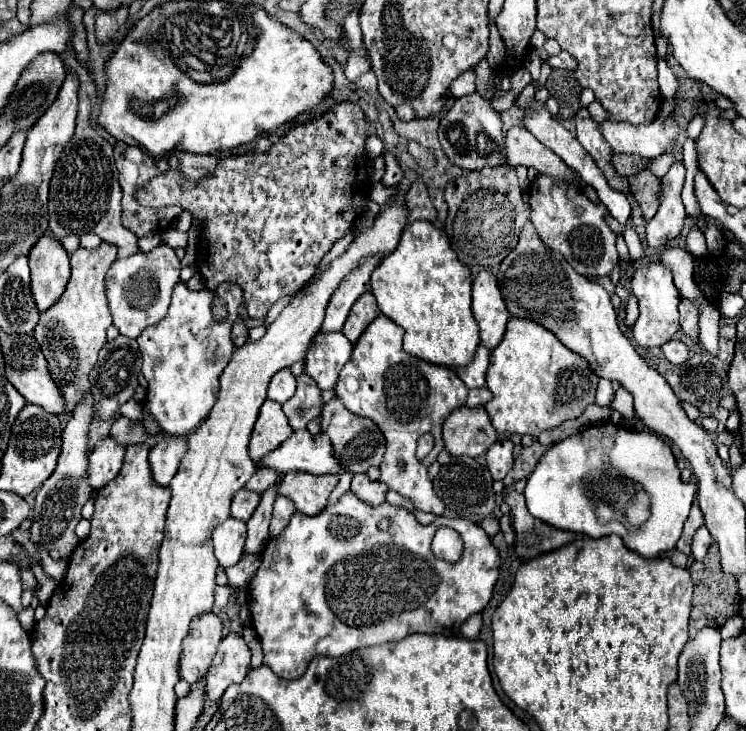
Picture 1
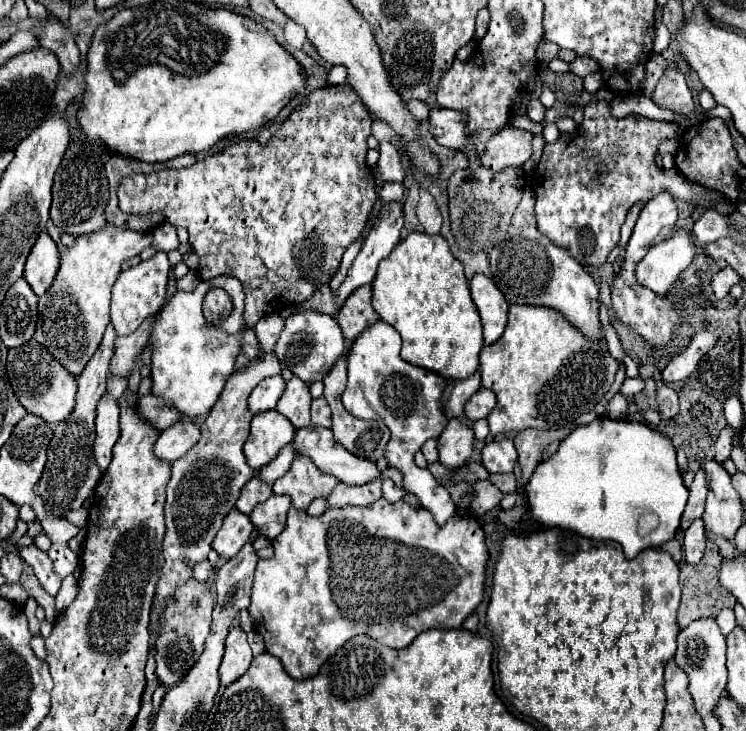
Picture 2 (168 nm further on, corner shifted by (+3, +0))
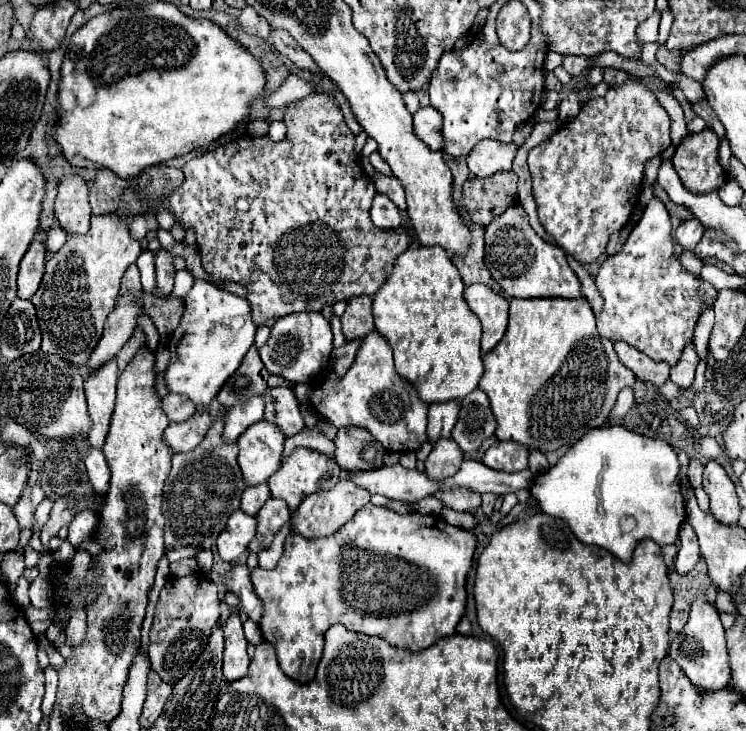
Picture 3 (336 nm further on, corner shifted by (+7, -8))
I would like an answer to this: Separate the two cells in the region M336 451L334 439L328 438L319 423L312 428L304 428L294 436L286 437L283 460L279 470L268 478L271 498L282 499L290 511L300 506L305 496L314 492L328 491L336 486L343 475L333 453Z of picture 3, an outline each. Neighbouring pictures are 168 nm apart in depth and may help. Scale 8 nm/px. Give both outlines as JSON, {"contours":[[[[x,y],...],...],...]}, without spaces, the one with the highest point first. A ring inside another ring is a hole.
{"contours":[[[[319,423],[312,428],[304,428],[300,432],[294,433],[294,436],[286,437],[283,457],[289,456],[295,448],[309,448],[309,450],[316,450],[322,454],[333,455],[336,451],[334,439],[328,438]]],[[[299,447],[295,448],[289,456],[283,457],[279,470],[268,478],[267,483],[271,498],[284,500],[290,511],[294,511],[300,506],[305,496],[334,488],[336,483],[341,480],[342,475],[334,455],[326,455],[322,452],[316,452],[316,450]]]]}

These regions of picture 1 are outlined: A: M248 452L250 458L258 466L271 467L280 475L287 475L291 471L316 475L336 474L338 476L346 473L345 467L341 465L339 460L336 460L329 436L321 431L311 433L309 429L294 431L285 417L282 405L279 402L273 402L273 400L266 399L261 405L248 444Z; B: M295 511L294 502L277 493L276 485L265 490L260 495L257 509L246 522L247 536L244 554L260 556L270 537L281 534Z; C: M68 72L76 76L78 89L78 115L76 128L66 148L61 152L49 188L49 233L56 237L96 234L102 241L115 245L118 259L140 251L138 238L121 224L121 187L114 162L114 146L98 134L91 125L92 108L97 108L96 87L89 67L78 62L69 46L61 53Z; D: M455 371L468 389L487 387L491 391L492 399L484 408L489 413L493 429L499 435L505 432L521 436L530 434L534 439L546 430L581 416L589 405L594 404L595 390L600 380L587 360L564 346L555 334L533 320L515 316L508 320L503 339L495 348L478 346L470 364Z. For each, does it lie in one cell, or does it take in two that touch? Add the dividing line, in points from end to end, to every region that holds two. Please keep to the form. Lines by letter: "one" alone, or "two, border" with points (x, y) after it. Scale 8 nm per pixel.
A: two, border (294, 431), (275, 449), (269, 451), (259, 462), (260, 465)
B: two, border (276, 492), (267, 528), (270, 536)
C: one
D: two, border (490, 349), (485, 373), (486, 386)

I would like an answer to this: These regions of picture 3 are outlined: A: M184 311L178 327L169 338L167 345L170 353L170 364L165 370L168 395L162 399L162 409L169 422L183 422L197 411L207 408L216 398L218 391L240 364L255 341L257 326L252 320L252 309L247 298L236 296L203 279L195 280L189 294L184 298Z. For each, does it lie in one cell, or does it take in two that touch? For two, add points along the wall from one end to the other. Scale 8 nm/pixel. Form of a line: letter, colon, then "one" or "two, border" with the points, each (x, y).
A: two, border (169, 393), (174, 392), (185, 395), (197, 410)

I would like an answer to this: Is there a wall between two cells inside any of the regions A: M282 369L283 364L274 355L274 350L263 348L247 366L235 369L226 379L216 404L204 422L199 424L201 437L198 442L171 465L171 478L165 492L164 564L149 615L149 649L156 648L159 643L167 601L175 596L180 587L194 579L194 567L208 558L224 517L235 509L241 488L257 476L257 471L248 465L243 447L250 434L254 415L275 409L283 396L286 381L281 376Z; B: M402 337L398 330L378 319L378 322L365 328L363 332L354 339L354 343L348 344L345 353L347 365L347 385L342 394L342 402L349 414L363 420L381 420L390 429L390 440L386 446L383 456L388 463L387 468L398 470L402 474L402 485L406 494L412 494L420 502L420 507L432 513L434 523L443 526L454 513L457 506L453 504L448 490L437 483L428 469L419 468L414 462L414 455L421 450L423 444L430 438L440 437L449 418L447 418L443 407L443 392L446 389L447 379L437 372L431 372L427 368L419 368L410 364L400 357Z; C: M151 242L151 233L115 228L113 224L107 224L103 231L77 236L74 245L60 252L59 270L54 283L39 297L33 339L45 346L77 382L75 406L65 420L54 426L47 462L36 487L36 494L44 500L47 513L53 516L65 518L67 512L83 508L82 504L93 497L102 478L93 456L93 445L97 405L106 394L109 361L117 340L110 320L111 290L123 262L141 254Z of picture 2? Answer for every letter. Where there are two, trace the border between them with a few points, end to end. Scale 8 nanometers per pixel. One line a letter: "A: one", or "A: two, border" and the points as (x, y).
A: two, border (280, 375), (276, 374), (265, 377), (249, 393), (247, 398), (248, 407), (255, 414)
B: one
C: two, border (110, 325), (105, 328), (101, 341), (76, 378)

